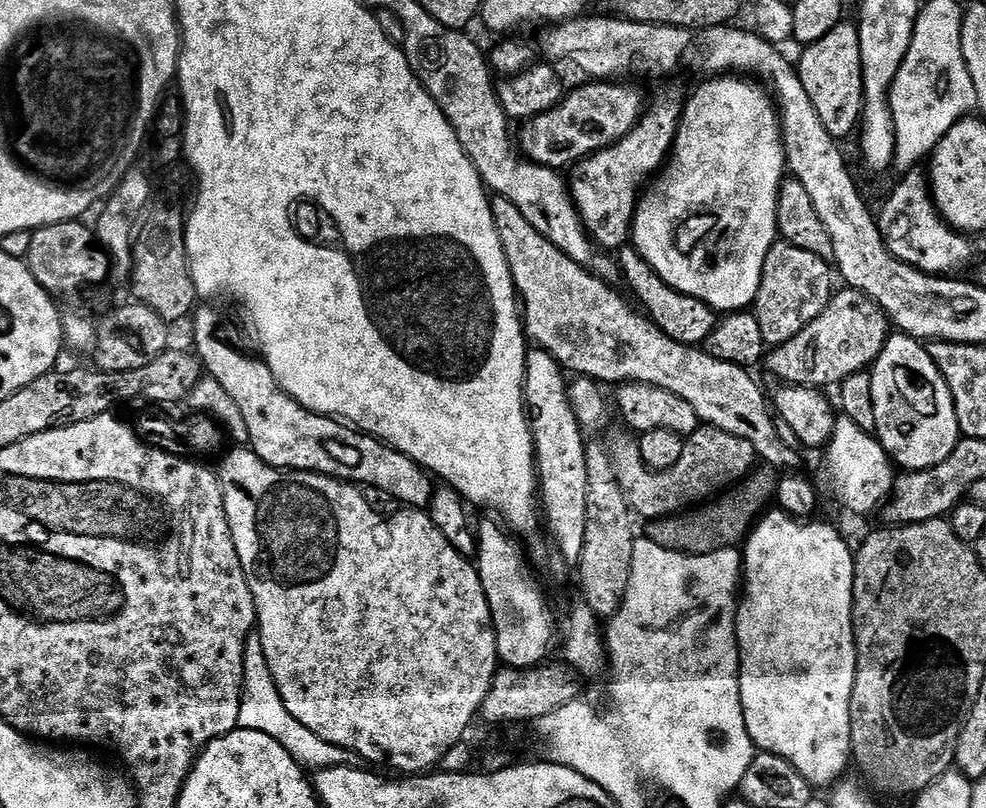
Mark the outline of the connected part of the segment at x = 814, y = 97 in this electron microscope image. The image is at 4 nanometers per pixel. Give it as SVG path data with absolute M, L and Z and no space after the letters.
M841 22L818 42L807 45L798 59L798 71L822 126L837 142L844 142L848 135L855 133L864 114L864 78L862 72L862 46L860 30L855 23Z

